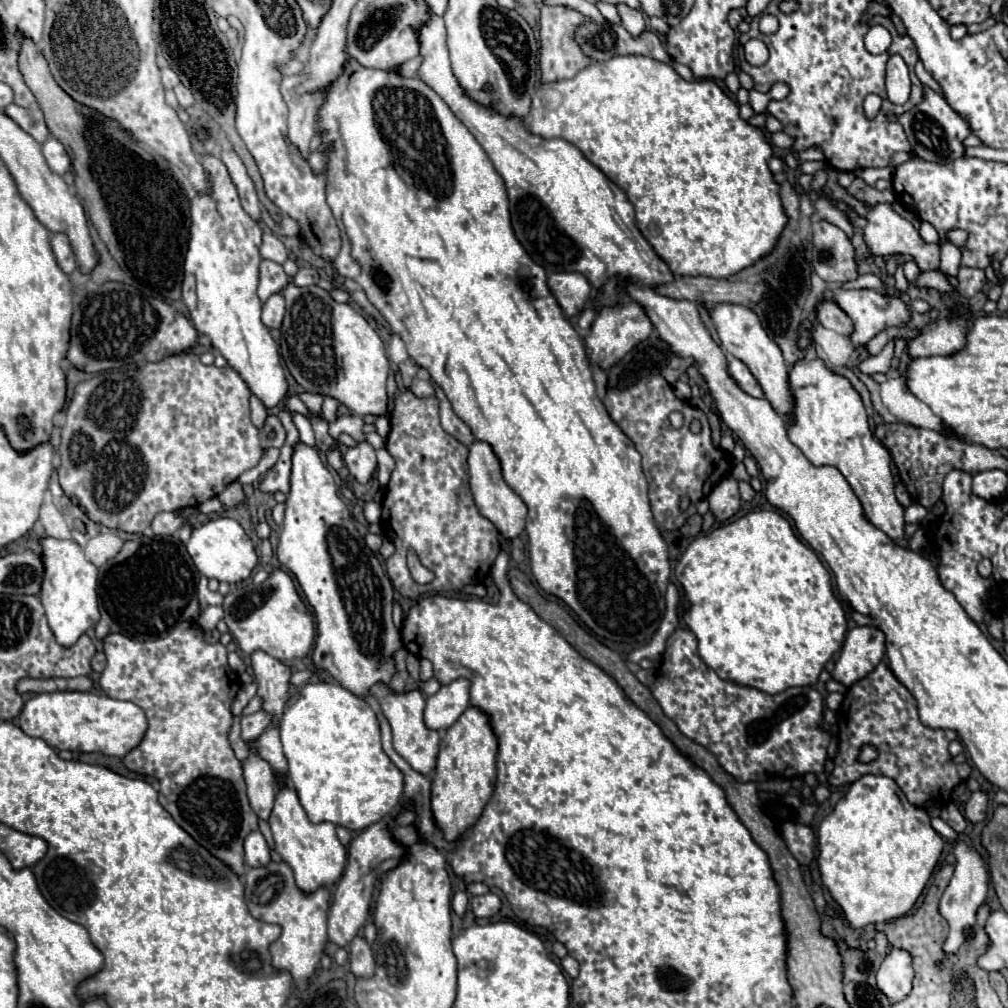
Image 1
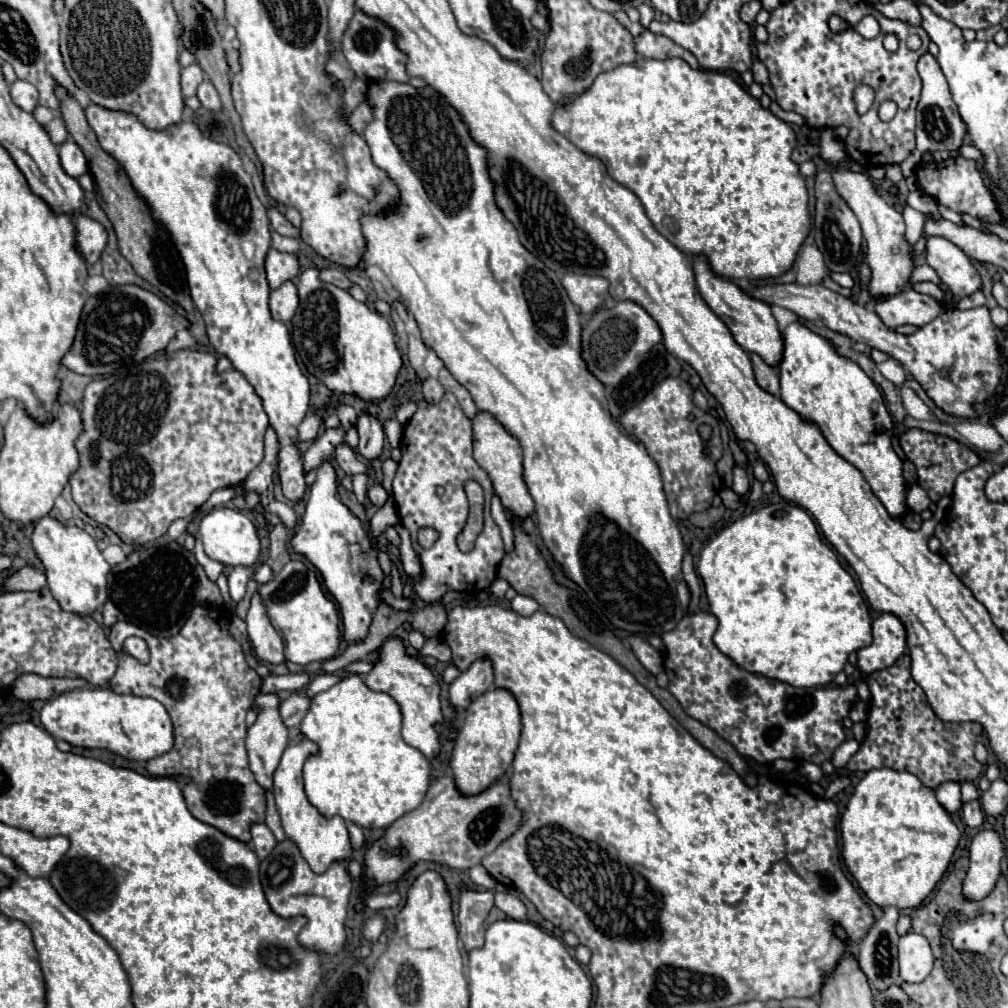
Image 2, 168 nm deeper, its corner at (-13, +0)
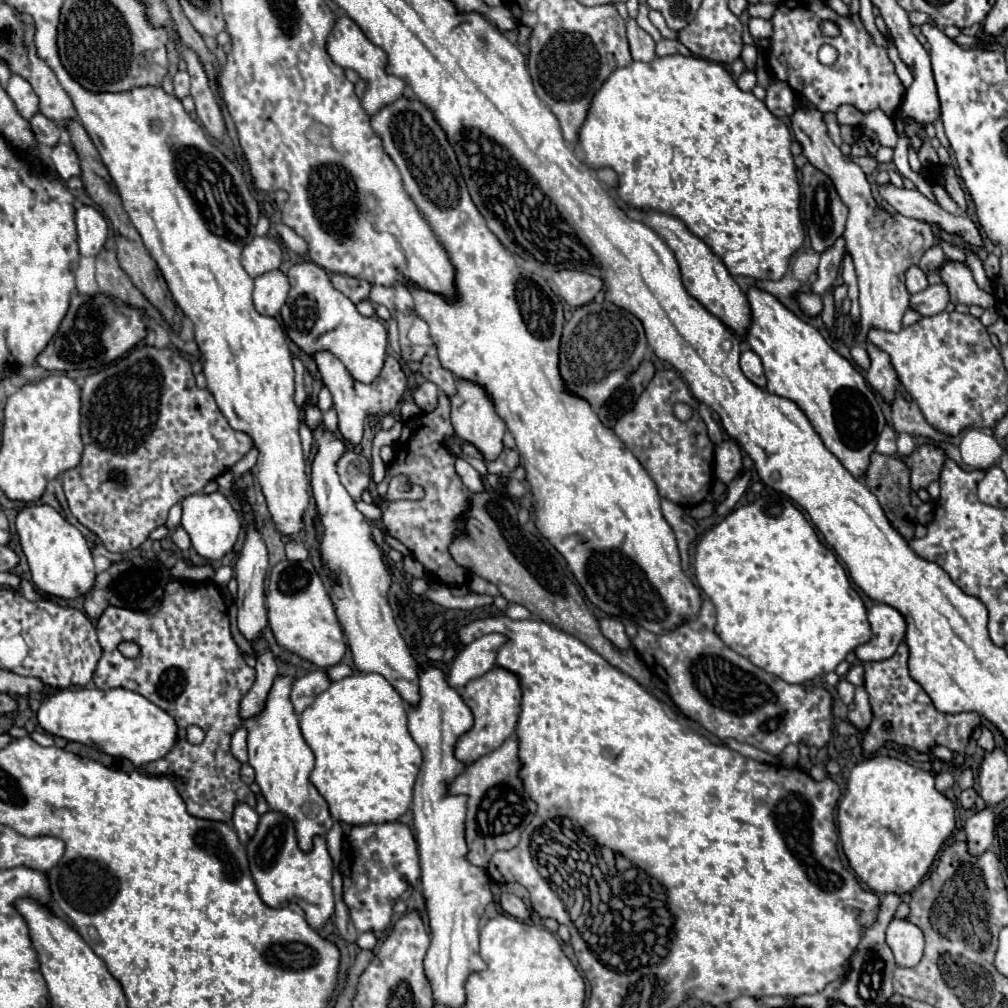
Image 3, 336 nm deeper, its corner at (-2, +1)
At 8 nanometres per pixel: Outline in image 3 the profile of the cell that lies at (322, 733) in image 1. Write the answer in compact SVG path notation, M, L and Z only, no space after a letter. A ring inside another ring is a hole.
M353 674L333 682L301 714L301 732L315 754L311 782L327 800L335 820L357 824L381 824L401 818L413 798L413 784L421 768L421 750L407 732L407 704L381 674Z

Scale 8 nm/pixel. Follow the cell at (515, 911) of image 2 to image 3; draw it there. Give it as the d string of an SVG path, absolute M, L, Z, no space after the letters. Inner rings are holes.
M501 894L501 906L507 914L519 918L519 920L529 920L529 910L521 898L515 894Z

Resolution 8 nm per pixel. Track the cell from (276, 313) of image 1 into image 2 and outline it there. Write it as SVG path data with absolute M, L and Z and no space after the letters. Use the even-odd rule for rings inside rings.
M286 281L280 289L270 293L270 311L276 321L282 321L282 323L290 321L296 313L296 307L298 307L298 291L294 283Z

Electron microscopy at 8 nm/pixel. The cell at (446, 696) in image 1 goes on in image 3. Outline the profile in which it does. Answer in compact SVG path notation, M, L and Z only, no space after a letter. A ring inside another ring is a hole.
M491 632L463 646L453 660L453 666L449 672L449 684L459 688L459 686L465 686L469 680L483 676L487 670L495 666L497 652L505 642L507 642L507 636Z

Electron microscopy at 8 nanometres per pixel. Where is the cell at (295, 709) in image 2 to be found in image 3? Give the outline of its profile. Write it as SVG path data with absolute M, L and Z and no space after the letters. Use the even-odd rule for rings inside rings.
M313 670L297 678L291 690L291 704L295 706L295 712L301 714L321 692L325 692L325 688L329 688L329 684L331 680L325 670Z

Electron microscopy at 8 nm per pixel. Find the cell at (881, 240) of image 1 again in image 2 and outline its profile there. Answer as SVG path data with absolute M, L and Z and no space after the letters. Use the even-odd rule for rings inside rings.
M944 237L926 239L926 263L938 273L944 285L958 297L966 297L982 287L982 279L964 251Z

